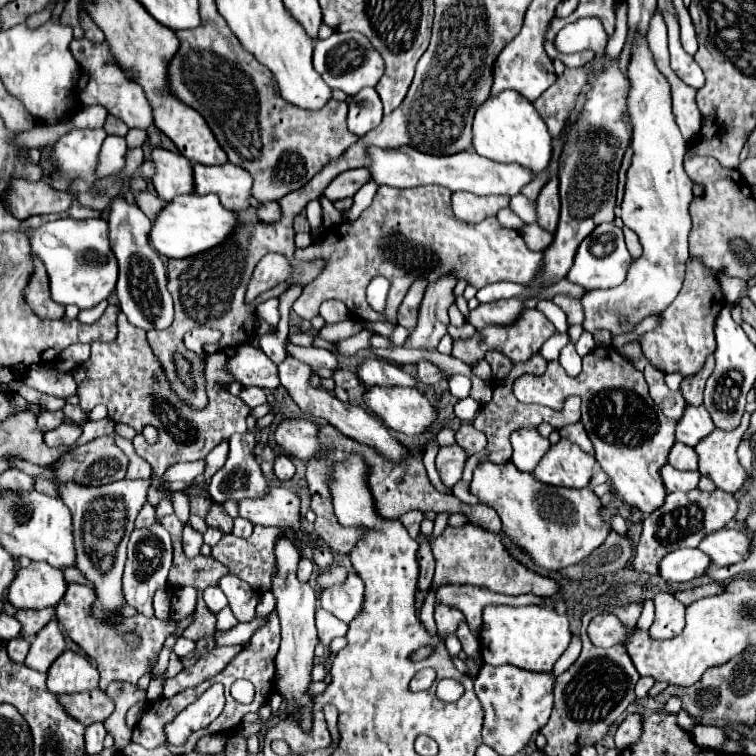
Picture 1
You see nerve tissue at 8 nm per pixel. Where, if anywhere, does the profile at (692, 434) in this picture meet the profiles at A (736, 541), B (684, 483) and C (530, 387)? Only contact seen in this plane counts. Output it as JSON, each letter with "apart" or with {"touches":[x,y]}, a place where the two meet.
{"A":"apart","B":"apart","C":{"touches":[675,430]}}

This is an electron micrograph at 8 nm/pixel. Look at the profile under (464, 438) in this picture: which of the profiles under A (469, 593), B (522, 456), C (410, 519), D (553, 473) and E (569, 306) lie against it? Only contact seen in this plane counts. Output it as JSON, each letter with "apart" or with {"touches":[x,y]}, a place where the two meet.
{"A":"apart","B":"apart","C":"apart","D":"apart","E":"apart"}

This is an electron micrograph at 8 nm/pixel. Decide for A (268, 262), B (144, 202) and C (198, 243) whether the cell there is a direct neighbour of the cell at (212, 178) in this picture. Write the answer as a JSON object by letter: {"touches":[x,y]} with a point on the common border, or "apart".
{"A":"apart","B":"apart","C":{"touches":[219,200]}}

